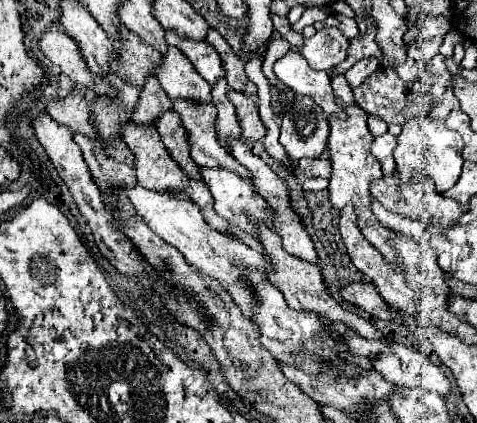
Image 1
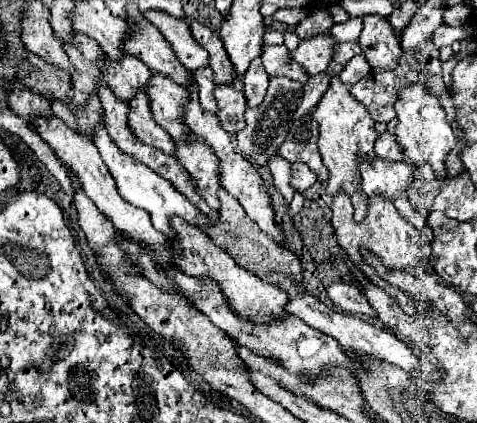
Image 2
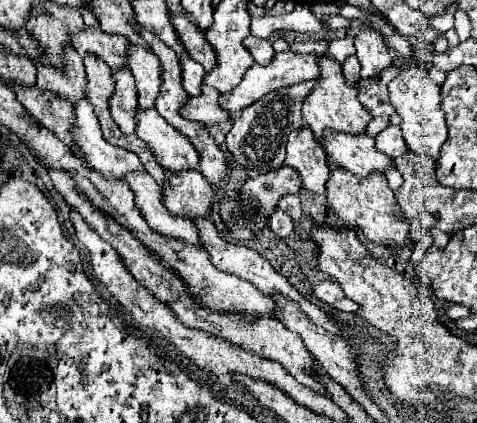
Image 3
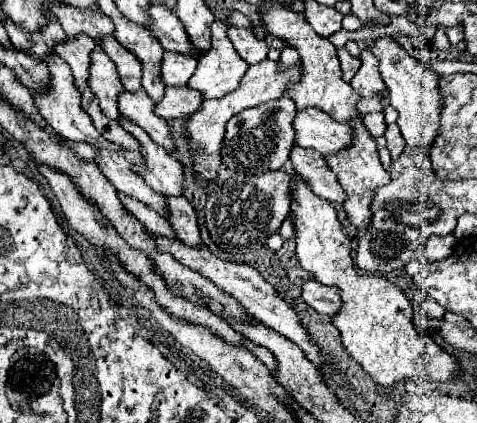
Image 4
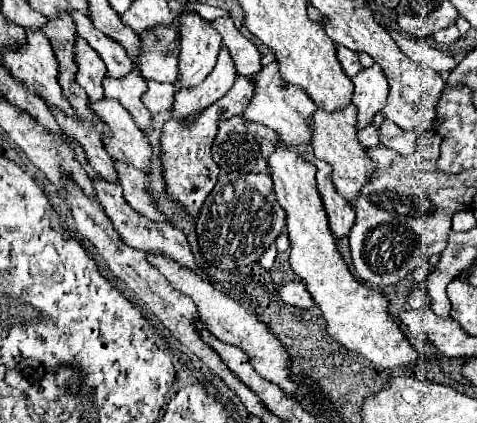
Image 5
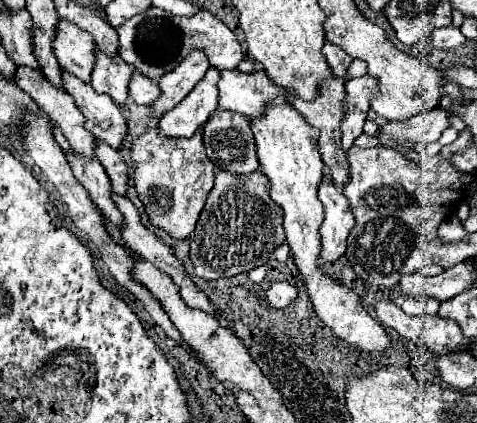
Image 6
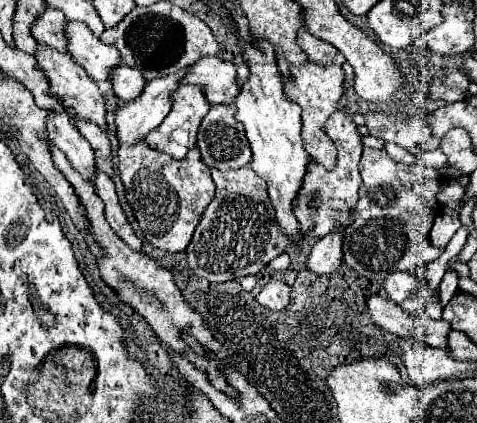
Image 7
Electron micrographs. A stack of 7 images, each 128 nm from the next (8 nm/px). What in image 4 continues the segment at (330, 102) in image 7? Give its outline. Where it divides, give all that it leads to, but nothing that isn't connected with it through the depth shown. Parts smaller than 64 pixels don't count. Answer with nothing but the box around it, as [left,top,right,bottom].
[326,118,390,230]

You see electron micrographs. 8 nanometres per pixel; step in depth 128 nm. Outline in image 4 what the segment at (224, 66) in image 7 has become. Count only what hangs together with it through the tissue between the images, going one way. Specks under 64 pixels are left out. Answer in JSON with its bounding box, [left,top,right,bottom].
[278,48,352,156]

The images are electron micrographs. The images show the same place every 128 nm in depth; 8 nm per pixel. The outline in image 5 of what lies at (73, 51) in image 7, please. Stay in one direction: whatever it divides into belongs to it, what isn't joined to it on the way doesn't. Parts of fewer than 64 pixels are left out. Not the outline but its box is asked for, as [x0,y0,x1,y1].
[102,72,152,128]

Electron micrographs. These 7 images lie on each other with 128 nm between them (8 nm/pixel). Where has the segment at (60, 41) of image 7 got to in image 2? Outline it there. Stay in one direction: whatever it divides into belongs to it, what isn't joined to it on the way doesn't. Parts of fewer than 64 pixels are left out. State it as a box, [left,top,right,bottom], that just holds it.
[128,92,174,154]

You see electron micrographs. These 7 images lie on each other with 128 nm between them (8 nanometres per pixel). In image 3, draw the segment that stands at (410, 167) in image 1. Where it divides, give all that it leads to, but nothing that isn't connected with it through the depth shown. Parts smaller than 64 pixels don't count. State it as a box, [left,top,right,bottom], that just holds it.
[388,64,448,160]

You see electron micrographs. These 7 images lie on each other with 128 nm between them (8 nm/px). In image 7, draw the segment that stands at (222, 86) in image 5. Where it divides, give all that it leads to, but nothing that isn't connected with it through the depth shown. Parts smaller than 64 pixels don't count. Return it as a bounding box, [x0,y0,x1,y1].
[146,84,210,160]

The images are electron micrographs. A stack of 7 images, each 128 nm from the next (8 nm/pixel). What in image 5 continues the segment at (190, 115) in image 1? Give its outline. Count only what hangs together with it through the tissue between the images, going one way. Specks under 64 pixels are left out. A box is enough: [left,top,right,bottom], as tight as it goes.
[70,12,134,78]

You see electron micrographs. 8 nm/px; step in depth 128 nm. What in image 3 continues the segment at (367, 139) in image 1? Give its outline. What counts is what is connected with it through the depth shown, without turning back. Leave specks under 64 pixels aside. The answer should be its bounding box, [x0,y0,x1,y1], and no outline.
[302,56,372,136]

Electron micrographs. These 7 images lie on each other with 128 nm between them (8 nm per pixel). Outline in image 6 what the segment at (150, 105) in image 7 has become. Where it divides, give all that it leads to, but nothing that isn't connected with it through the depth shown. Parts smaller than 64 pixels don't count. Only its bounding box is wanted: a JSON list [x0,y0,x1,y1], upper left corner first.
[152,50,210,118]

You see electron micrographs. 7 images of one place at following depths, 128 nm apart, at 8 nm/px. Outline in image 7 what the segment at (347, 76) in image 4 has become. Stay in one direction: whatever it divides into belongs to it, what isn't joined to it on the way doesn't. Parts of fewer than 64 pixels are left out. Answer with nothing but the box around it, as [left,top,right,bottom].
[296,30,344,64]

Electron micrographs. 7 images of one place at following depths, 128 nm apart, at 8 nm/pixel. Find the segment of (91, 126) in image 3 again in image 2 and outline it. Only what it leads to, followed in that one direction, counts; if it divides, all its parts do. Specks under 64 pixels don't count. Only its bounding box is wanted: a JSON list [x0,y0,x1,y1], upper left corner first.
[92,124,210,238]

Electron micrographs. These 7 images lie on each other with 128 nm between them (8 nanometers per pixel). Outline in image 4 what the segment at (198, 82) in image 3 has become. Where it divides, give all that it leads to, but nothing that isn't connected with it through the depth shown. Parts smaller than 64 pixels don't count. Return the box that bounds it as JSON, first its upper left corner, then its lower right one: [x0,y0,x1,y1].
[160,52,196,86]

